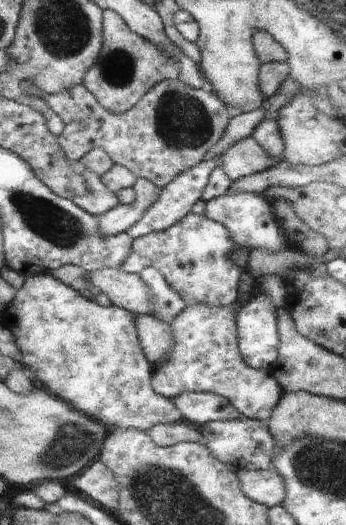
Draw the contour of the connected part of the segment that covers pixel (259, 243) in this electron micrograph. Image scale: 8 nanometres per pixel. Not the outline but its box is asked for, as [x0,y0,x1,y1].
[204,191,291,251]

